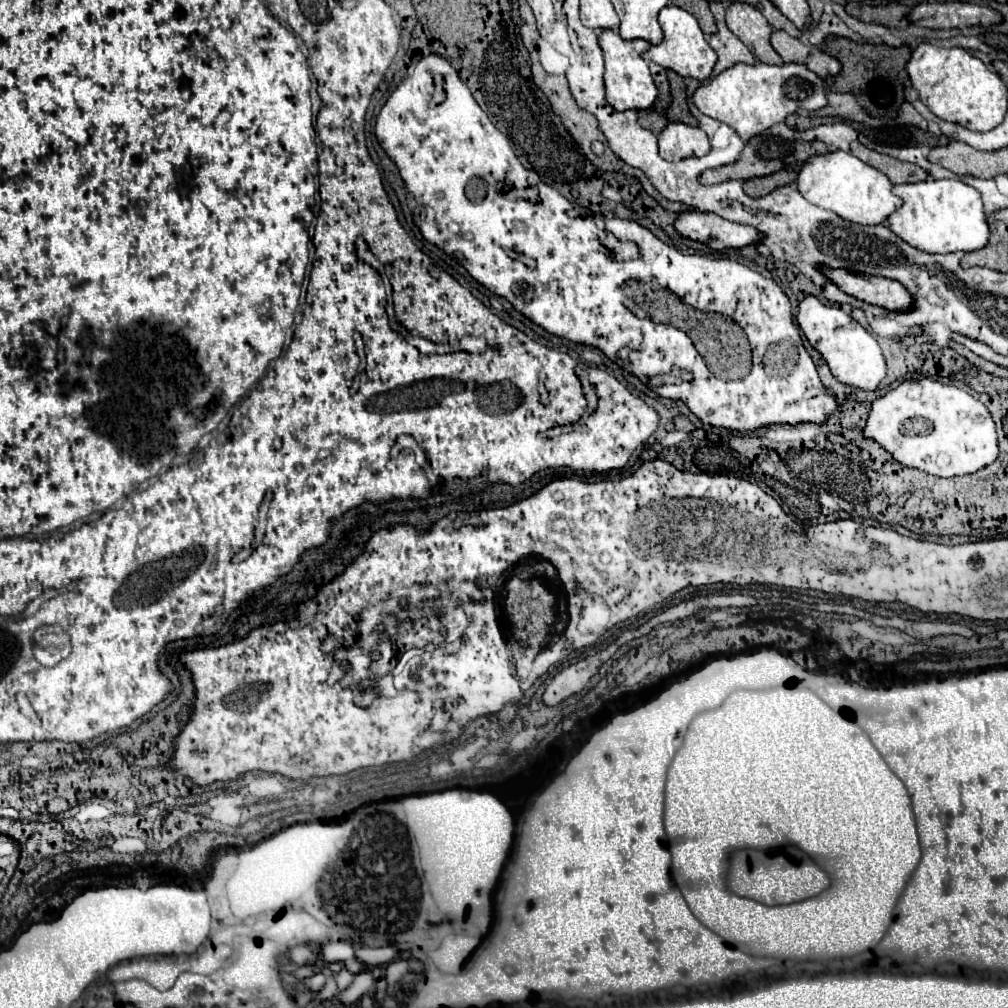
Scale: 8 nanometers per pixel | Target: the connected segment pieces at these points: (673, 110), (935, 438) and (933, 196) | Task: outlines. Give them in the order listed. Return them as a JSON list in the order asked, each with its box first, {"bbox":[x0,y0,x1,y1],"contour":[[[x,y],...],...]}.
[{"bbox":[668,69,698,127],"contour":[[[670,69],[670,71],[668,71],[668,81],[670,81],[670,89],[672,89],[672,105],[670,105],[670,109],[668,109],[668,119],[670,119],[670,121],[688,123],[688,125],[696,127],[698,121],[692,117],[692,113],[690,113],[690,109],[688,109],[684,79]]]},{"bbox":[862,377,998,477],"contour":[[[922,377],[910,379],[900,383],[896,389],[888,391],[886,395],[878,397],[870,405],[868,421],[862,429],[866,439],[876,441],[882,449],[886,449],[898,463],[906,467],[914,467],[938,477],[954,477],[954,475],[968,475],[974,473],[998,459],[998,433],[996,423],[992,421],[990,411],[984,403],[980,403],[968,391],[956,385],[944,385],[936,379]]]},{"bbox":[888,179,990,253],"contour":[[[932,179],[922,183],[894,185],[894,195],[898,195],[904,205],[888,217],[890,229],[900,235],[912,247],[928,253],[954,253],[954,251],[974,251],[986,247],[990,239],[988,219],[984,215],[982,195],[962,183],[960,179]]]}]

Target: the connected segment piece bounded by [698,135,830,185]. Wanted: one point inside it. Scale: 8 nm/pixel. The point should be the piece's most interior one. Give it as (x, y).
(763, 155)

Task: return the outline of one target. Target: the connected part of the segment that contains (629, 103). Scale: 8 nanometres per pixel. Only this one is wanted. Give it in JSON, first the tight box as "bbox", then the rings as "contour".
{"bbox":[598,29,658,111],"contour":[[[604,29],[600,33],[598,41],[600,41],[600,47],[604,51],[604,59],[606,59],[604,81],[606,81],[608,103],[612,103],[612,107],[616,107],[616,111],[626,111],[626,109],[646,111],[646,109],[650,109],[658,97],[658,87],[654,85],[648,63],[642,59],[642,53],[650,47],[650,43],[644,39],[626,41],[612,29]]]}

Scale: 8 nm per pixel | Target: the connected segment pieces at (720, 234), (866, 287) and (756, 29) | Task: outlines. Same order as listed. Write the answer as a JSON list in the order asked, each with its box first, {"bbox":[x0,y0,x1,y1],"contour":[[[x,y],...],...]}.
[{"bbox":[676,211,762,251],"contour":[[[704,211],[680,213],[680,217],[676,219],[676,231],[682,237],[700,241],[718,251],[730,247],[746,247],[762,239],[762,233],[750,225],[732,223],[716,213],[704,213]]]},{"bbox":[822,267,912,309],"contour":[[[822,267],[822,273],[844,293],[884,307],[884,309],[910,309],[912,299],[908,299],[908,291],[900,287],[900,283],[876,275],[864,275],[864,273],[854,273],[846,269],[832,269],[832,267]]]},{"bbox":[726,1,782,65],"contour":[[[736,1],[726,9],[728,29],[754,53],[754,57],[768,65],[782,65],[782,57],[770,45],[772,27],[766,17],[752,5]]]}]

